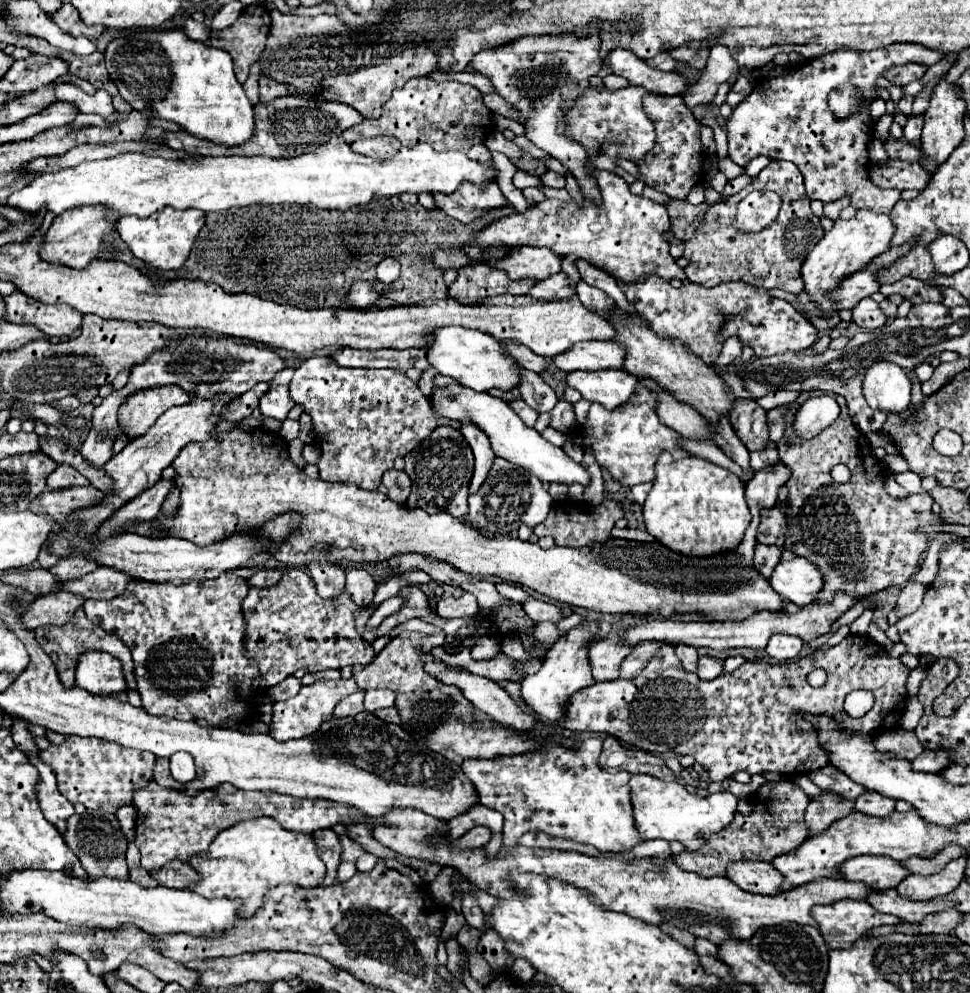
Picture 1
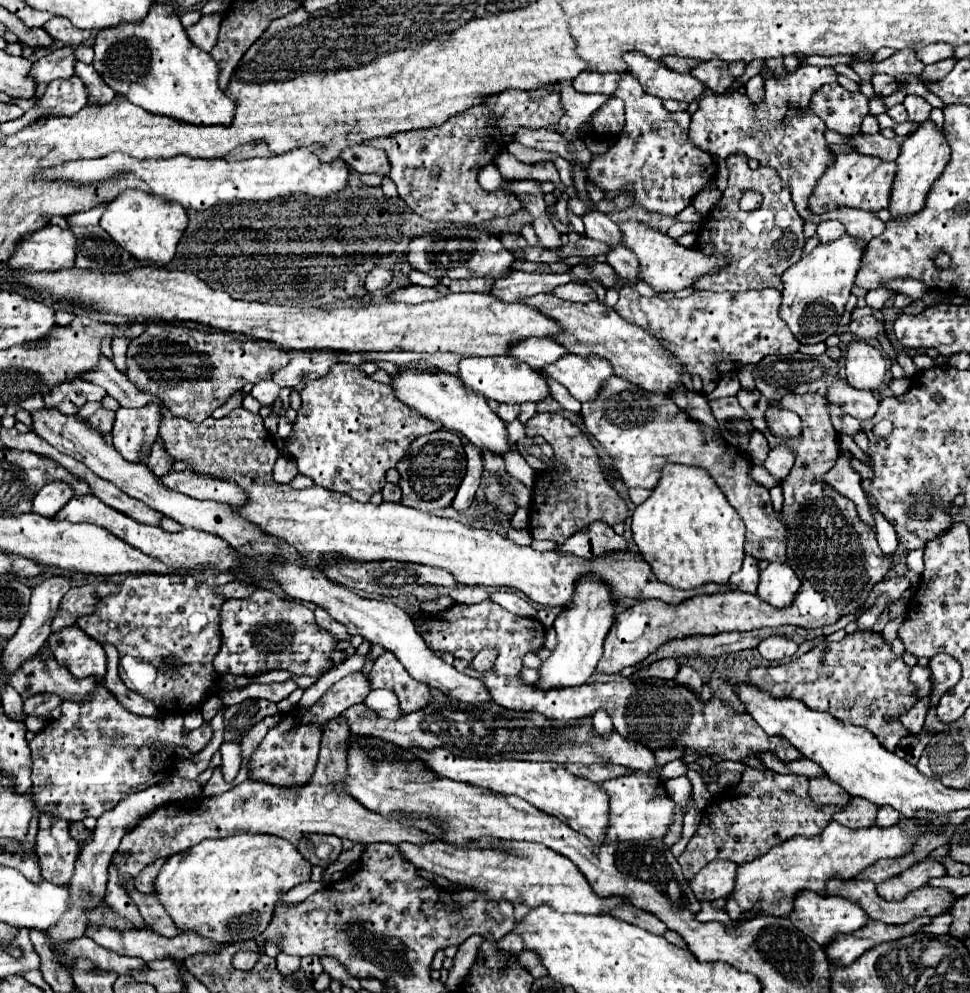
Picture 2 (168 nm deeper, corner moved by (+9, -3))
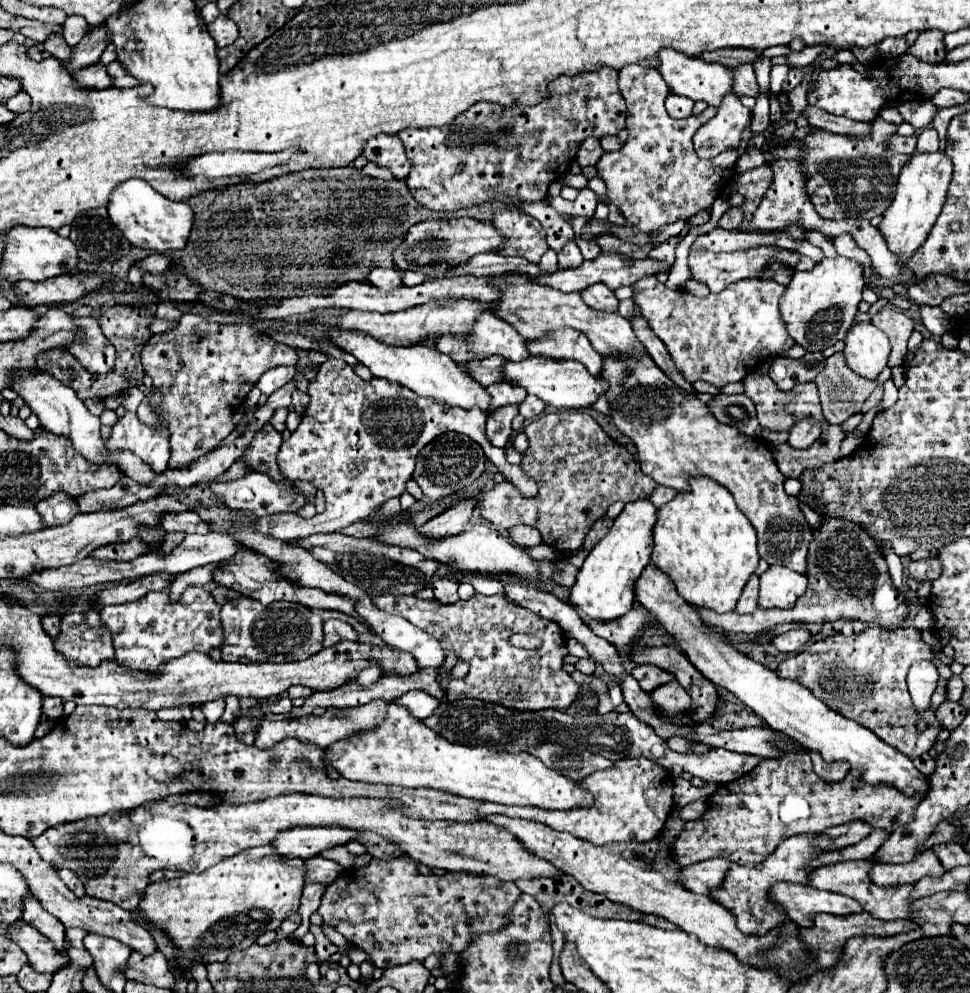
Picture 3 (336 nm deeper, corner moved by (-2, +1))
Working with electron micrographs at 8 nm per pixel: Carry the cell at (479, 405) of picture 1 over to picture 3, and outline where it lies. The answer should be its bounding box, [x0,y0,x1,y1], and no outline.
[327,329,491,415]

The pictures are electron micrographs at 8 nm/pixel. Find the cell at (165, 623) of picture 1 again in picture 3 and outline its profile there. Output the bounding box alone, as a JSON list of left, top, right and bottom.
[99,587,223,673]

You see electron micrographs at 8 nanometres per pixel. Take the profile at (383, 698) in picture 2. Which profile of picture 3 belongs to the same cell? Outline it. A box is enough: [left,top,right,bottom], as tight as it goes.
[395,691,439,719]

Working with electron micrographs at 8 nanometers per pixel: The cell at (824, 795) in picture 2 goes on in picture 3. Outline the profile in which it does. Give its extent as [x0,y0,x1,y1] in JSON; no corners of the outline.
[811,753,849,783]

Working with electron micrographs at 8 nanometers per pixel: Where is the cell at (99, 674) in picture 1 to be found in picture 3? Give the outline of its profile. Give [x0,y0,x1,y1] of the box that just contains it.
[55,611,113,667]

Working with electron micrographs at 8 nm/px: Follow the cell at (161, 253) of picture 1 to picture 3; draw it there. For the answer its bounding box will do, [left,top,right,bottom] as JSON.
[107,179,193,253]

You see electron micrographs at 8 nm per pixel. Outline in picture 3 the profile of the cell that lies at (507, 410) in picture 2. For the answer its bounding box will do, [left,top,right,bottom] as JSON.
[487,381,527,411]

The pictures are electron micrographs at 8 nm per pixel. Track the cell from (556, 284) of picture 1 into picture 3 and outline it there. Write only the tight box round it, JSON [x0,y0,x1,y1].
[581,283,617,311]

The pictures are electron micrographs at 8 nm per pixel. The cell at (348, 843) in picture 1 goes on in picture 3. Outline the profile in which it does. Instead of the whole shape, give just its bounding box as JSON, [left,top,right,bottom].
[290,883,325,941]

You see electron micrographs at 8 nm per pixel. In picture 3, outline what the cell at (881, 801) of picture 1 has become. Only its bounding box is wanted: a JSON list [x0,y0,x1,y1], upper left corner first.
[817,821,873,849]

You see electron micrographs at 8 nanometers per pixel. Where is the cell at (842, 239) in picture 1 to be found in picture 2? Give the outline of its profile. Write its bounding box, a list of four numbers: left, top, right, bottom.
[780,235,864,345]

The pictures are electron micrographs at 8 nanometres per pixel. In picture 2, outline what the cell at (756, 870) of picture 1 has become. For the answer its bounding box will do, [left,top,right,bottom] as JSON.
[690,859,736,901]

